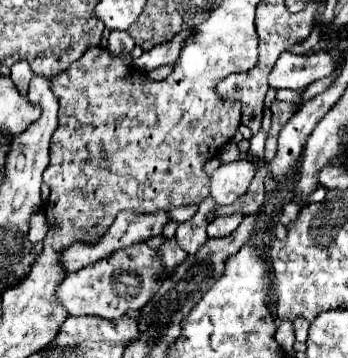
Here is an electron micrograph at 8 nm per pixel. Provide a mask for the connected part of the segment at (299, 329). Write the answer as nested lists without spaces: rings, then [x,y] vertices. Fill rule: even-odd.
[[[296,318],[296,322],[294,322],[294,334],[296,334],[296,340],[298,342],[306,342],[308,328],[310,328],[308,318]]]

